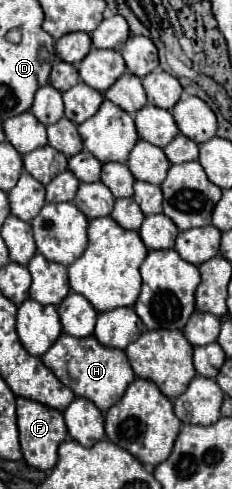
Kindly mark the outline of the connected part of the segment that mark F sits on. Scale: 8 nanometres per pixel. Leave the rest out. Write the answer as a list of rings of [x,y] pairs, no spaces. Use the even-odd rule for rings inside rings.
[[[17,397],[17,427],[19,427],[19,441],[21,441],[21,453],[25,461],[41,471],[53,469],[57,461],[57,447],[67,437],[67,427],[63,423],[63,415],[57,409],[39,405],[37,401]]]

